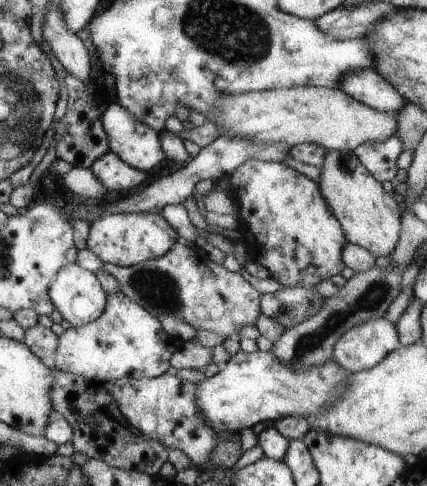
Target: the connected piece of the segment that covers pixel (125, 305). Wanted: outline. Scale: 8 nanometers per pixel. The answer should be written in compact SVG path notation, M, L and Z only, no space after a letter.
M109 293L103 314L86 325L65 329L59 337L54 368L104 383L115 379L149 378L167 369L167 357L174 339L148 309L129 300L125 293Z

